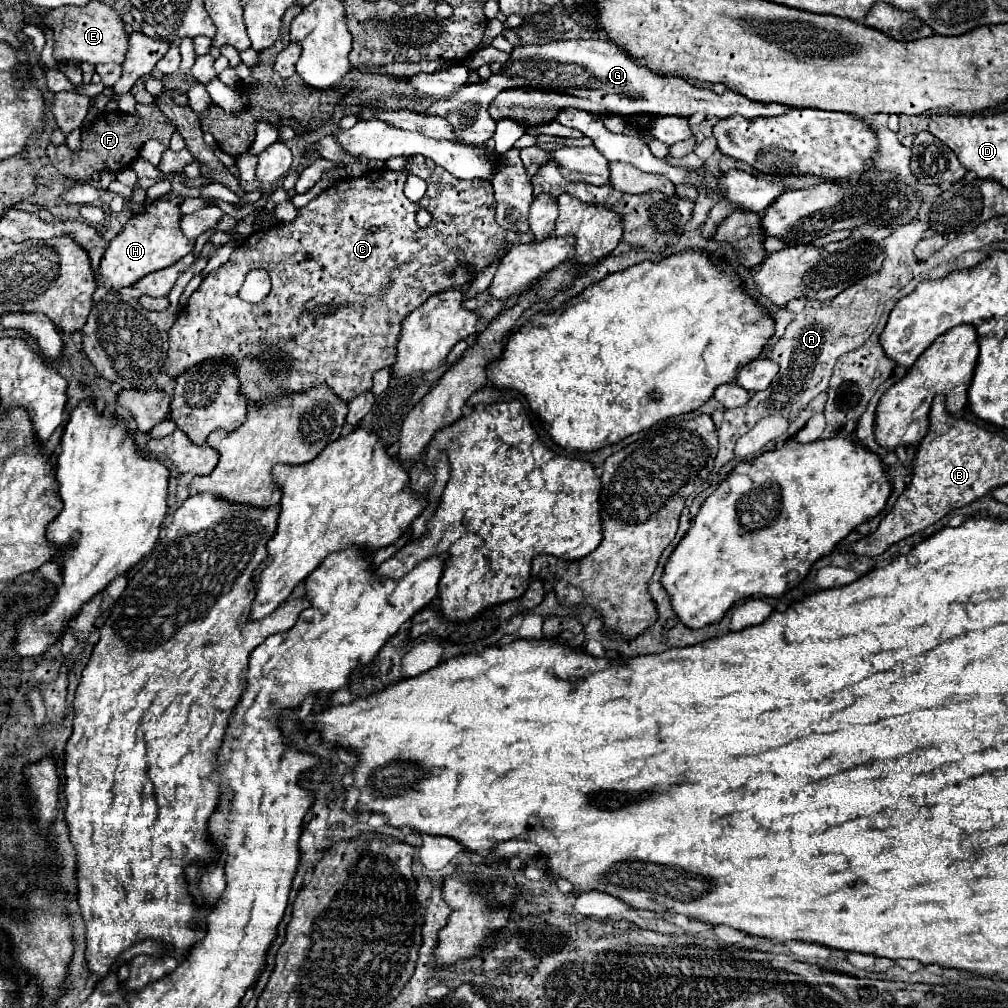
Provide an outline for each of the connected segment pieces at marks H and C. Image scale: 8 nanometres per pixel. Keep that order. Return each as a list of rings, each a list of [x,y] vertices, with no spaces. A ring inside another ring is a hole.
[[[159,197],[155,201],[149,201],[141,213],[133,215],[123,231],[109,243],[103,259],[101,259],[101,275],[111,281],[113,289],[129,287],[135,281],[139,281],[143,275],[151,271],[165,269],[173,263],[177,263],[181,257],[193,251],[195,241],[187,239],[183,231],[179,229],[179,219],[181,219],[181,203],[185,197]]]
[[[411,155],[407,159],[403,171],[389,171],[389,169],[383,167],[383,169],[367,171],[363,177],[345,177],[345,179],[333,183],[331,187],[323,189],[319,193],[319,197],[315,197],[305,207],[301,207],[297,211],[295,221],[279,223],[279,225],[273,225],[271,229],[261,229],[261,231],[255,231],[253,235],[249,235],[231,253],[229,261],[223,267],[219,267],[217,271],[209,273],[203,279],[203,283],[189,297],[185,309],[179,313],[175,325],[169,331],[169,351],[167,351],[167,359],[165,359],[163,369],[171,377],[177,377],[177,373],[183,373],[187,367],[193,367],[193,365],[201,363],[203,359],[223,359],[225,357],[227,361],[231,361],[235,365],[237,377],[241,381],[241,393],[247,397],[249,405],[269,401],[273,397],[283,395],[285,391],[311,389],[313,383],[327,383],[343,401],[351,401],[353,397],[357,397],[357,393],[365,393],[365,391],[371,389],[375,371],[379,371],[383,367],[391,367],[395,363],[401,323],[413,309],[417,309],[421,303],[425,303],[425,299],[429,299],[433,293],[439,293],[443,289],[451,289],[455,285],[467,283],[471,279],[471,273],[467,271],[467,265],[475,267],[475,273],[479,273],[493,259],[493,253],[497,253],[497,245],[501,245],[501,241],[509,241],[509,247],[519,243],[519,235],[517,233],[505,233],[505,229],[501,229],[493,221],[493,213],[495,213],[495,197],[493,197],[493,185],[489,181],[457,179],[447,169],[439,167],[435,161],[431,161],[431,159],[423,157],[423,155]],[[407,175],[417,175],[417,177],[427,181],[427,193],[417,203],[409,201],[403,195],[403,185],[407,181]],[[419,209],[427,209],[431,213],[431,217],[433,217],[427,227],[419,227],[417,221],[415,221],[415,215],[417,215]],[[253,269],[265,269],[269,273],[269,277],[271,277],[271,293],[261,303],[247,303],[237,295],[239,287],[245,281],[245,275],[249,271],[253,271]]]

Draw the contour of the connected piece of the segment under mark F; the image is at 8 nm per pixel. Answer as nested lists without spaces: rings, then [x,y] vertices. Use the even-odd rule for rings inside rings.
[[[139,105],[135,107],[135,113],[119,113],[119,111],[109,111],[109,113],[101,113],[91,127],[83,127],[81,129],[81,147],[79,151],[71,151],[65,143],[63,145],[53,145],[49,143],[47,147],[47,155],[53,163],[53,167],[73,179],[73,181],[81,181],[87,183],[91,181],[91,175],[95,171],[121,171],[121,169],[129,169],[129,165],[139,157],[139,151],[143,147],[145,141],[149,139],[157,139],[165,145],[169,145],[171,135],[175,133],[173,123],[161,113],[161,109],[157,105]]]

